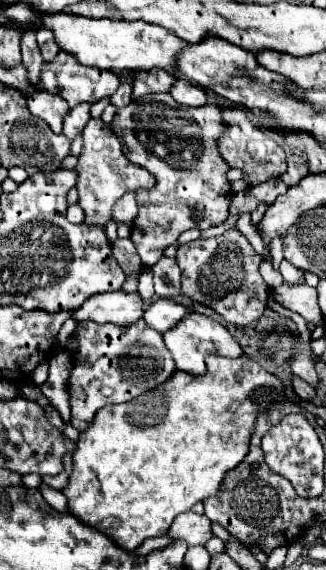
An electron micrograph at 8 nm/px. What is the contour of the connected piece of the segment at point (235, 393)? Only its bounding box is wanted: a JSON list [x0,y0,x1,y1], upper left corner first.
[60,356,284,552]

